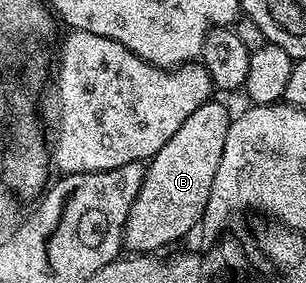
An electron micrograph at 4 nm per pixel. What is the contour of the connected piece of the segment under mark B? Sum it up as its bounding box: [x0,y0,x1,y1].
[123,99,231,255]

